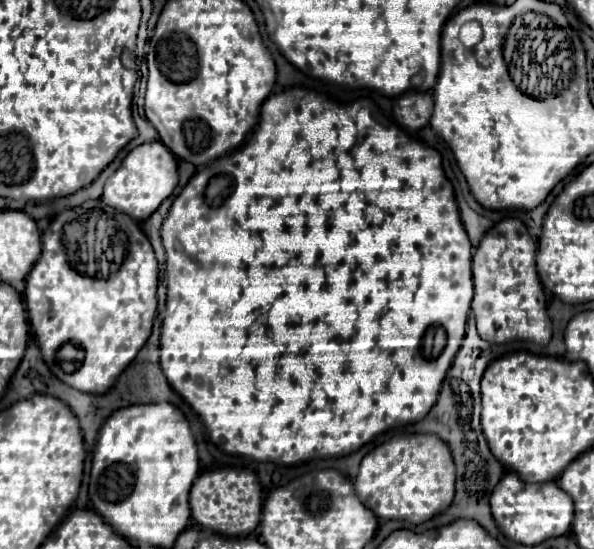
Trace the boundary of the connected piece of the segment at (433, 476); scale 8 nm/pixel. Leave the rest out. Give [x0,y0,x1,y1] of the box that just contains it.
[355,434,455,524]

